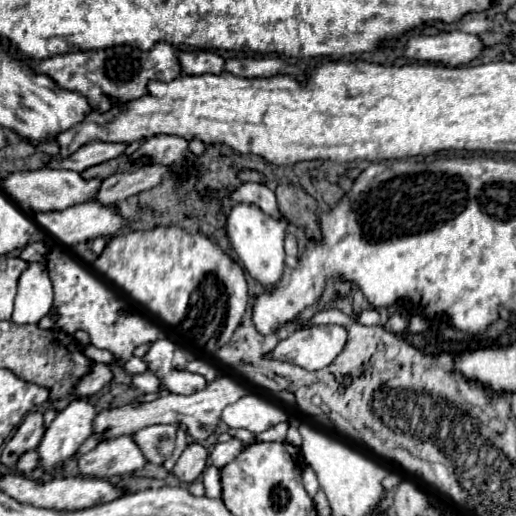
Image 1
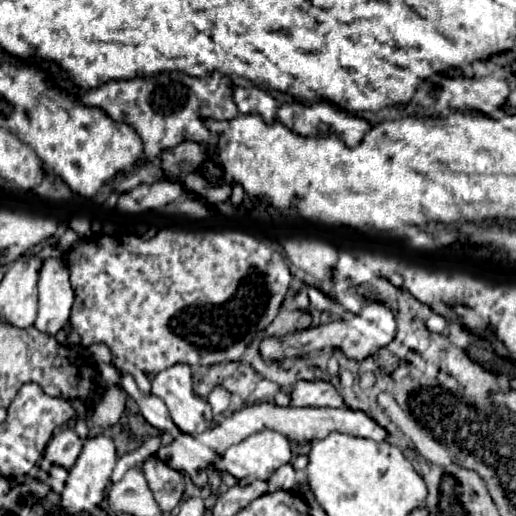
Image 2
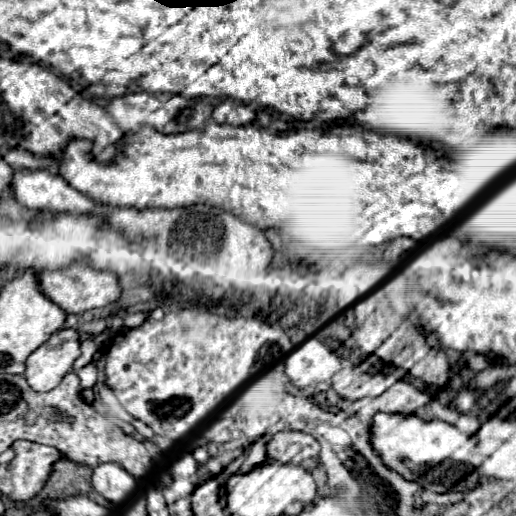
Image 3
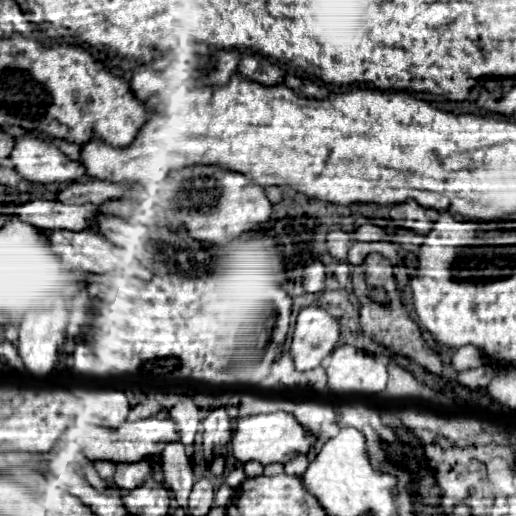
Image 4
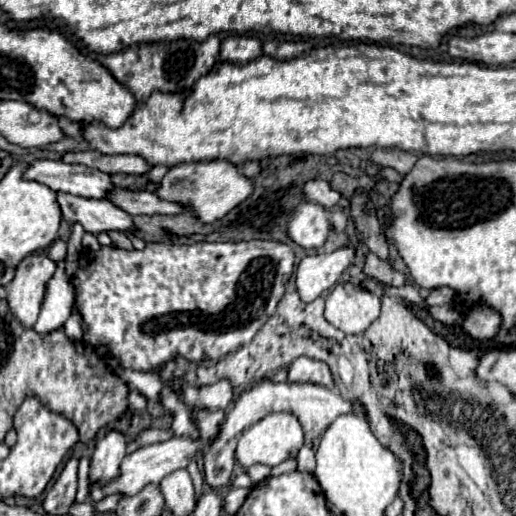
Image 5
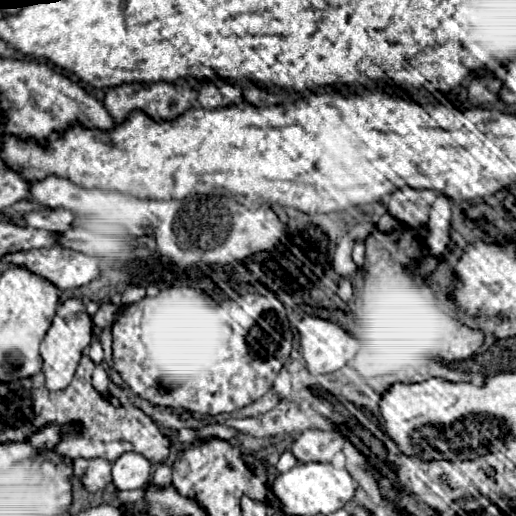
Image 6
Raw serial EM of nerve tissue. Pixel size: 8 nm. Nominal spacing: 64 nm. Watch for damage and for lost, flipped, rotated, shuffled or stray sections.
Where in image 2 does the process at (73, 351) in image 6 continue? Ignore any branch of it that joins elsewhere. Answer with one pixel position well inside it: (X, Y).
(17, 298)

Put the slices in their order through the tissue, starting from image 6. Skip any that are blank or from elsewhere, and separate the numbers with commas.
6, 3, 4, 5, 1, 2

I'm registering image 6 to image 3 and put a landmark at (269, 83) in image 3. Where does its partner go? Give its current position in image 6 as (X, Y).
(265, 58)

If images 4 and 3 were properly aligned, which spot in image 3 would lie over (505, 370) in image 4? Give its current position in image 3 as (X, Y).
(501, 379)

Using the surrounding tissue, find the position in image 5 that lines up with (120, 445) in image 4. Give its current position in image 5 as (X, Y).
(118, 482)

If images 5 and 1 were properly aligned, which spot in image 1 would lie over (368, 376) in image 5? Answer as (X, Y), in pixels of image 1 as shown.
(329, 400)

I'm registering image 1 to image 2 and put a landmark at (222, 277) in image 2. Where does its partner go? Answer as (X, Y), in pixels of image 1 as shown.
(175, 295)

